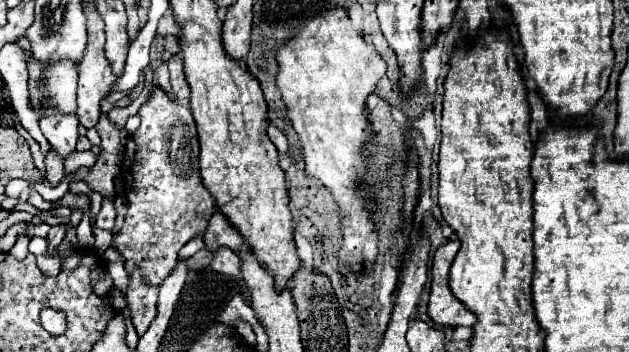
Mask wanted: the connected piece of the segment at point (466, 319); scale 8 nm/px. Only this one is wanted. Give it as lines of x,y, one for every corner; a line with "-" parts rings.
448,240
434,252
432,292
430,292
430,304
428,304
428,316
436,324
446,324
452,328
474,326
476,322
472,312
452,294
448,286
450,266
454,262
458,248
460,248
460,240

